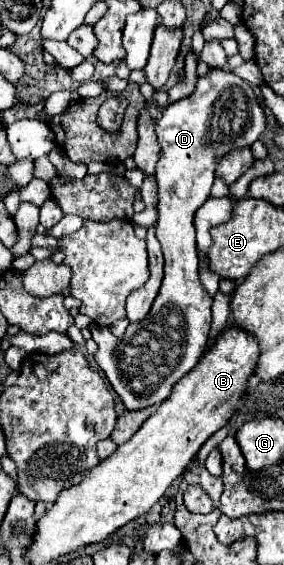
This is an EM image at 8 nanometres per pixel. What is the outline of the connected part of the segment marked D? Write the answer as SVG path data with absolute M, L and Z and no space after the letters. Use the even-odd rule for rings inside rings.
M211 69L205 77L199 77L193 95L171 103L157 121L161 159L157 163L159 221L155 235L165 257L163 285L149 315L141 323L129 325L121 341L115 341L107 327L91 327L91 335L99 345L95 361L131 411L165 401L173 385L199 363L207 349L213 299L203 289L197 273L193 215L209 199L221 155L237 145L255 143L265 131L265 123L265 111L253 87L233 71L223 69Z

